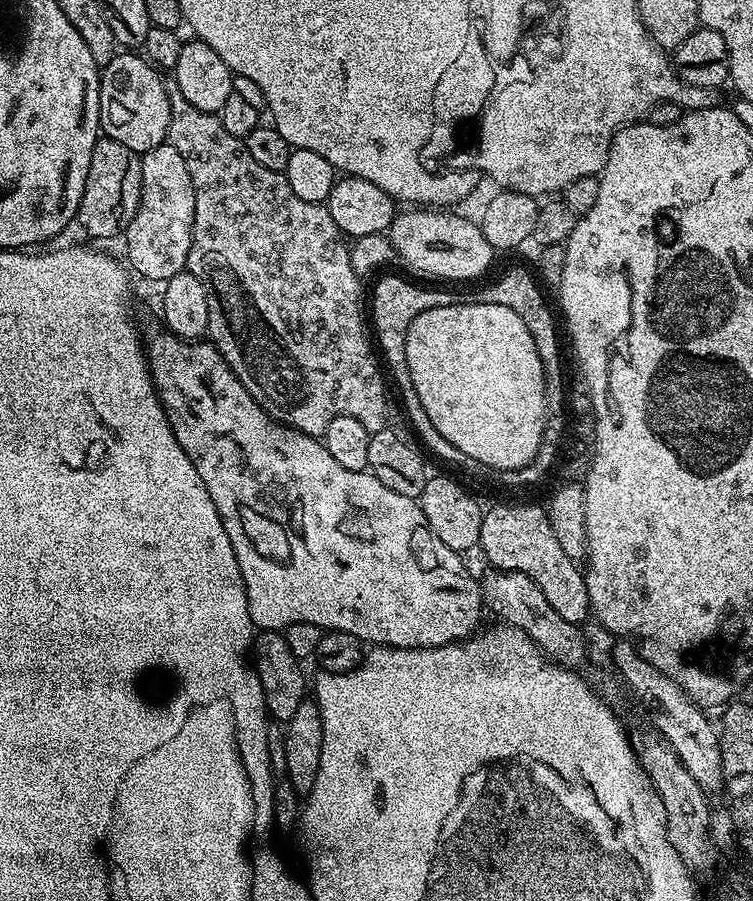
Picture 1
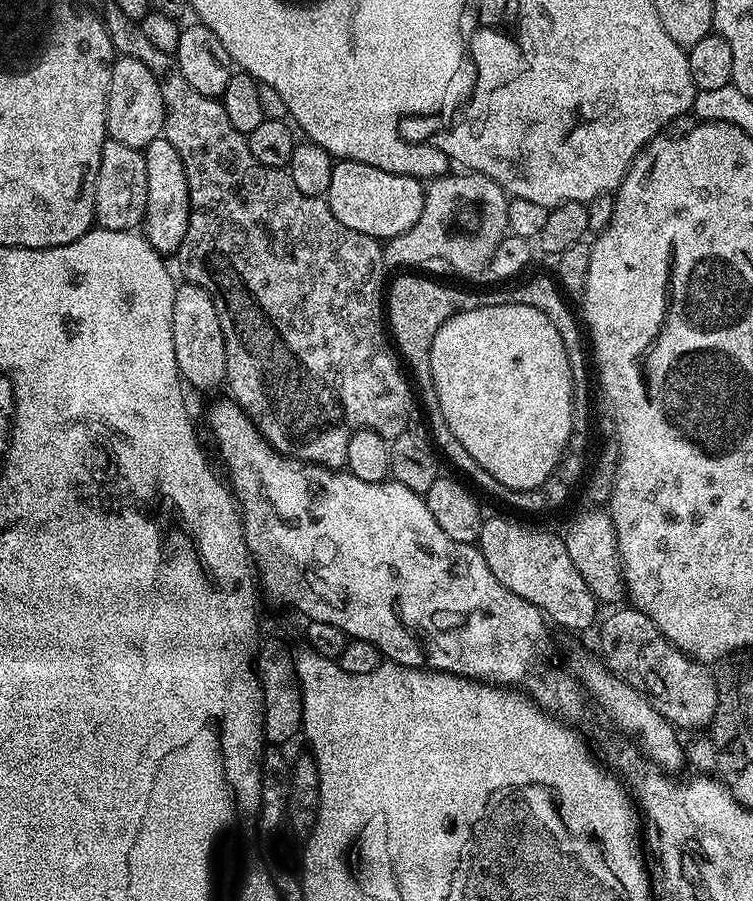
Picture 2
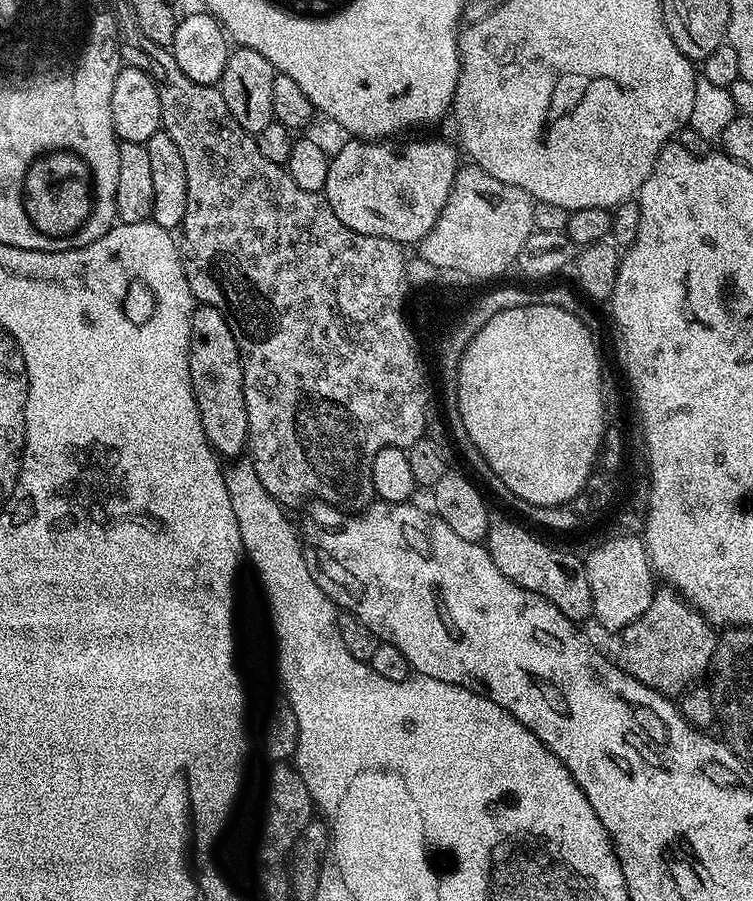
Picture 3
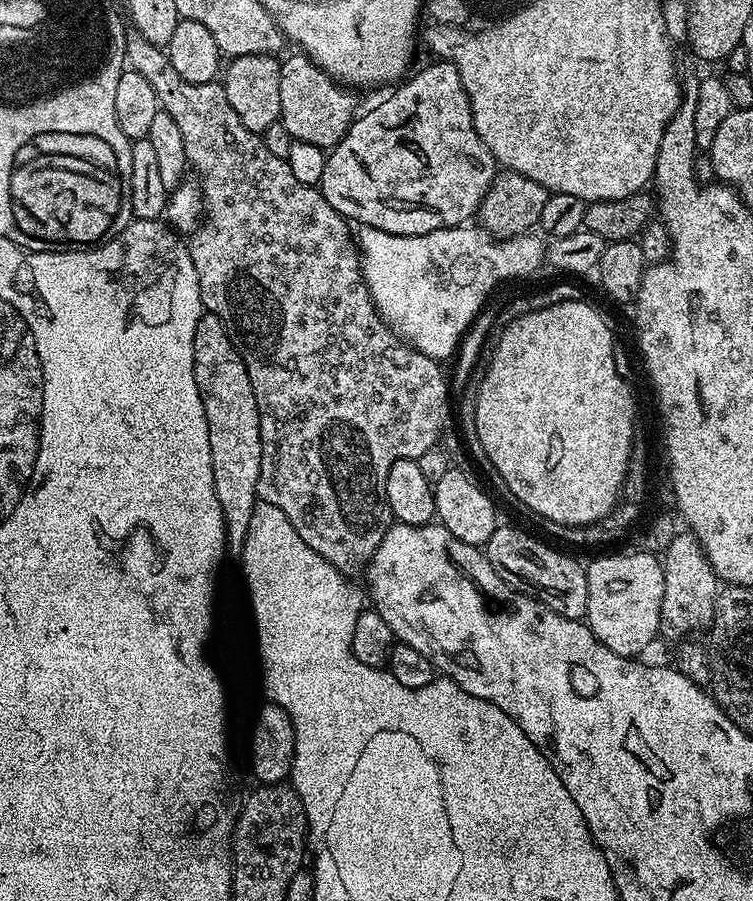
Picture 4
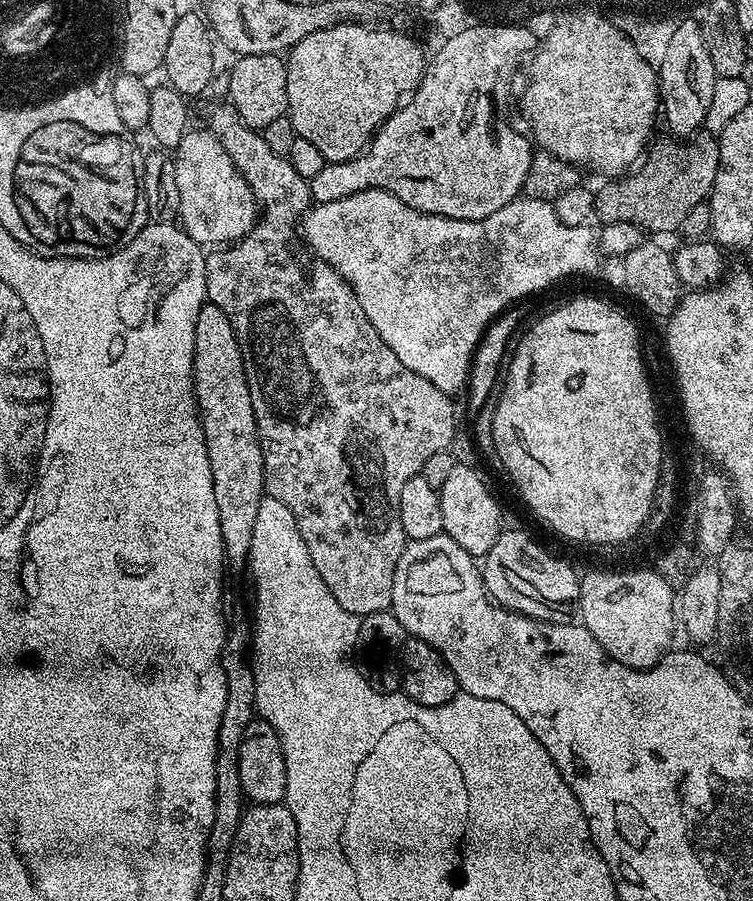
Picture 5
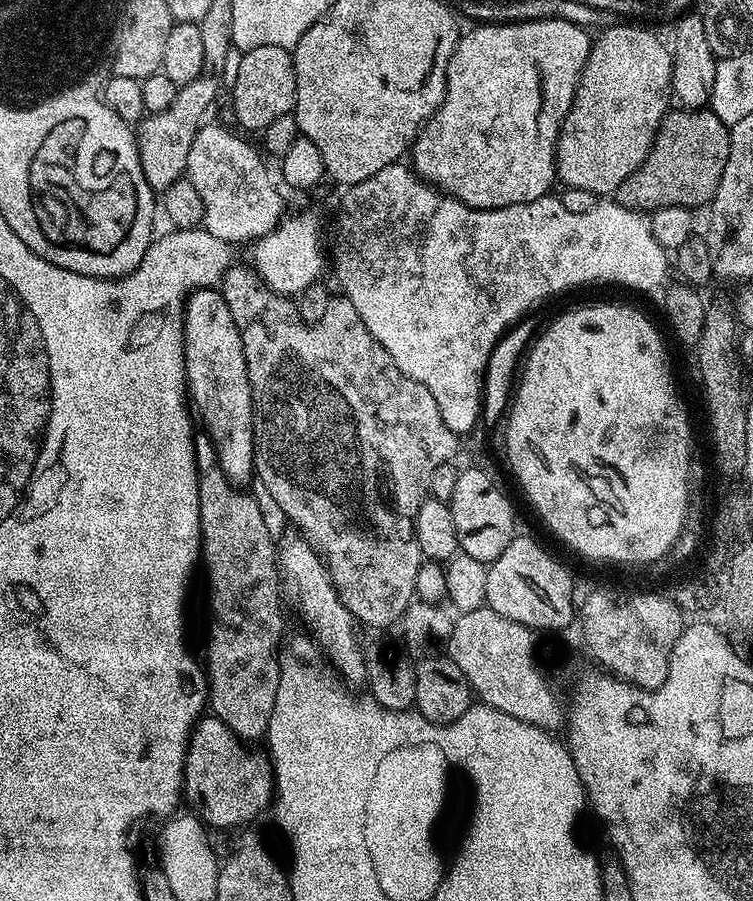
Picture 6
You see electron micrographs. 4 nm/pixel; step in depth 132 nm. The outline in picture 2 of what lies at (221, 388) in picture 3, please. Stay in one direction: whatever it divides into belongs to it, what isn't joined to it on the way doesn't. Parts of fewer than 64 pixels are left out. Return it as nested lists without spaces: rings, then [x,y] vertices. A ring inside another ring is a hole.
[[[181,283],[174,294],[174,358],[178,362],[181,381],[189,389],[208,392],[225,383],[226,338],[222,338],[222,325],[218,322],[218,310],[214,310],[214,298],[197,284]]]

